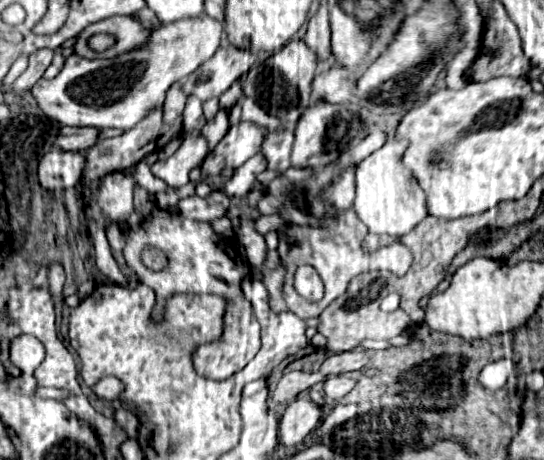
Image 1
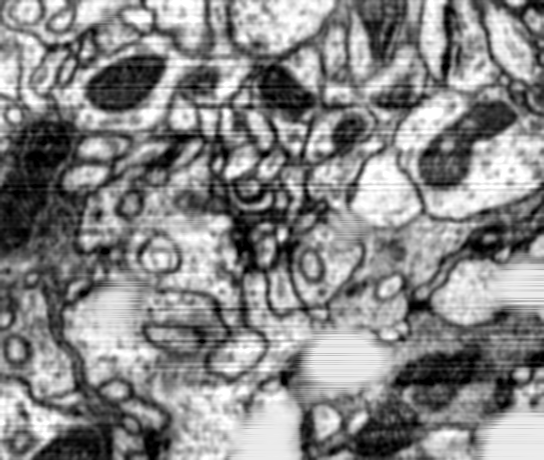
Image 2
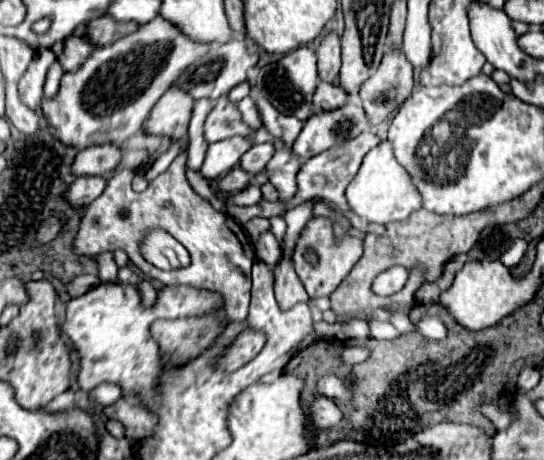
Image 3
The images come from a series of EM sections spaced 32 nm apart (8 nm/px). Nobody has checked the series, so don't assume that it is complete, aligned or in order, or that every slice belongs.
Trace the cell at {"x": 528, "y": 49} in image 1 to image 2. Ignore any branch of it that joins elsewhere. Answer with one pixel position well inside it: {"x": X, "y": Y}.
{"x": 512, "y": 46}

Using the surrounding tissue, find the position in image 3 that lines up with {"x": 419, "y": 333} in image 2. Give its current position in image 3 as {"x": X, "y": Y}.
{"x": 423, "y": 333}

